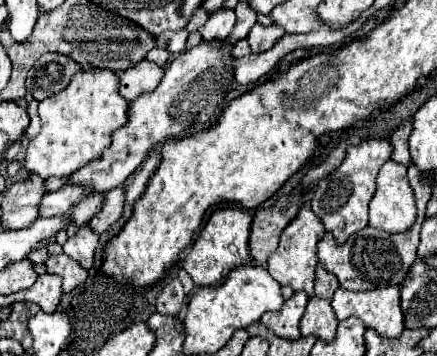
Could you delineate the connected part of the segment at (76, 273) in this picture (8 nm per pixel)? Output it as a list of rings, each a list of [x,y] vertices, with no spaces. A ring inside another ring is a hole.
[[[66,254],[50,256],[44,266],[46,266],[48,274],[56,274],[62,278],[62,292],[74,290],[86,278],[86,270]]]

